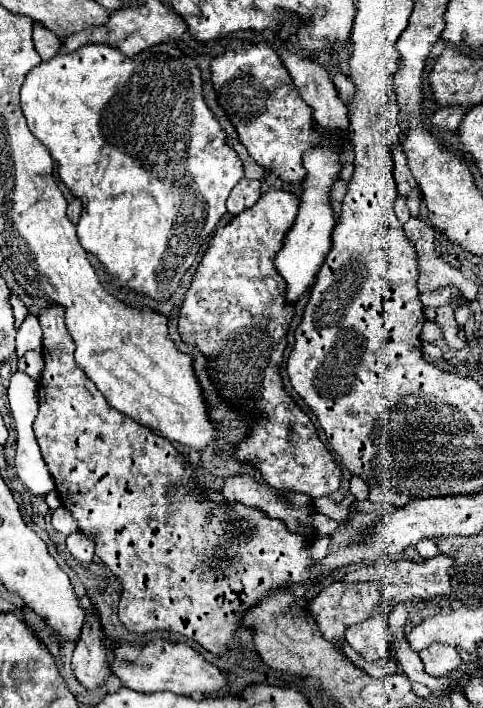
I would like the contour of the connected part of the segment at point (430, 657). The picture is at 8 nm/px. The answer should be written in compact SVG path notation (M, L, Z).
M439 643L423 649L419 653L419 657L425 665L425 673L429 673L433 677L447 675L461 665L461 657L459 657L457 649L447 647L447 645L439 645Z

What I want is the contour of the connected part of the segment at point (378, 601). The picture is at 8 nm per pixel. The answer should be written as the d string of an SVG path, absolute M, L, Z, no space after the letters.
M333 581L329 587L325 587L315 599L309 601L307 613L317 623L323 637L333 643L337 651L343 649L345 643L345 629L347 625L353 625L357 621L369 619L385 601L385 591L381 581L363 581L363 583L345 583L345 581Z

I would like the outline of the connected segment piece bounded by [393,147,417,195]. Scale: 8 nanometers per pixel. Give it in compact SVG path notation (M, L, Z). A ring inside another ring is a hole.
M401 147L393 149L393 163L395 163L397 191L399 191L399 195L407 195L413 187L417 187L417 183L409 171L409 165L407 165L407 159L405 159L405 153L401 151Z

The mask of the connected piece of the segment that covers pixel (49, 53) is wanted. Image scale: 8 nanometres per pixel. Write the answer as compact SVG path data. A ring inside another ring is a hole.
M35 22L33 25L33 40L35 48L42 61L47 61L57 54L60 48L57 36L49 29Z

